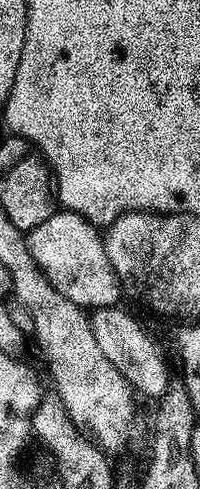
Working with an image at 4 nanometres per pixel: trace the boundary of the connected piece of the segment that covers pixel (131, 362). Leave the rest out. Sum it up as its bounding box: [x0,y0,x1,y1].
[92,306,171,401]

